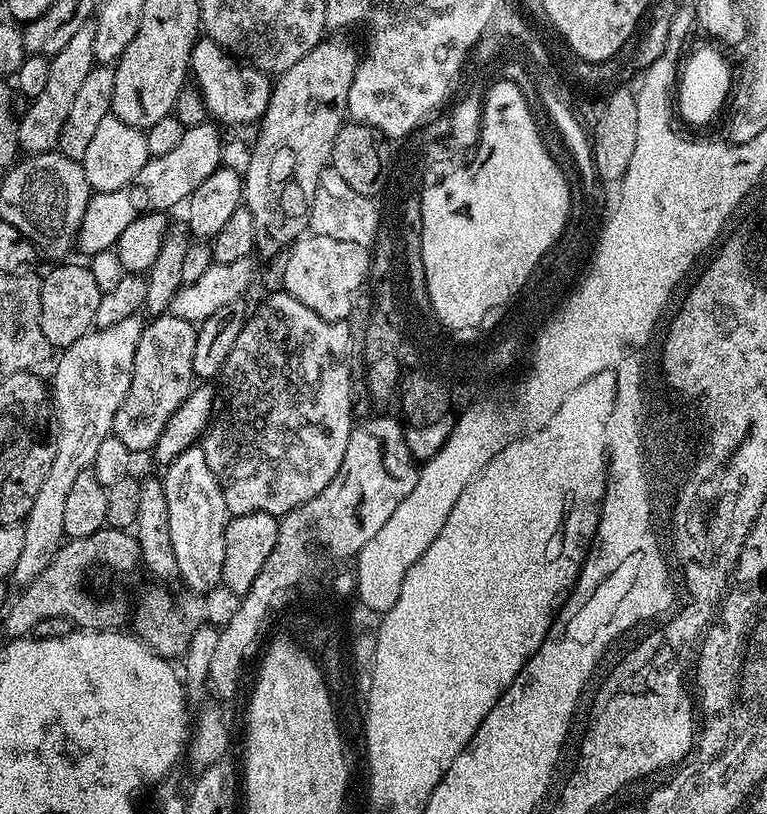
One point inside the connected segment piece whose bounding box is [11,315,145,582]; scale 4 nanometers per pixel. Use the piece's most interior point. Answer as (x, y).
(93, 374)

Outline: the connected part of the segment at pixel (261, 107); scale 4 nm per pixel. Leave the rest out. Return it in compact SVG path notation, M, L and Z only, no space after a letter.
M207 38L196 41L192 51L190 76L196 87L204 94L204 100L208 103L209 117L215 118L221 125L255 125L263 116L274 87L269 73L260 72L251 64L241 62L231 52L225 52L213 40Z

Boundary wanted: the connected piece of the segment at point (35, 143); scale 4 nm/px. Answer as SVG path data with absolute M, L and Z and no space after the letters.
M95 23L83 24L74 38L62 46L62 50L53 52L50 57L50 75L46 81L46 87L42 94L27 105L28 109L19 117L18 142L21 153L33 156L43 152L51 152L60 143L62 125L66 122L66 117L70 115L70 110L74 106L74 98L78 94L78 89L82 87L82 81L86 79L86 74L90 74L92 69L97 67L98 61L94 54L94 30Z

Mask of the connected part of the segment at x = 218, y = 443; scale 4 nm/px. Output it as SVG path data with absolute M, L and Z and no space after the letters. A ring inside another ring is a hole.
M277 290L253 316L251 313L245 319L242 334L238 334L238 342L234 342L234 350L230 350L230 358L226 358L218 377L218 383L226 391L232 392L228 396L229 404L225 408L215 409L208 431L202 437L206 466L214 470L214 478L218 478L218 486L222 486L222 498L226 498L229 517L265 512L279 518L290 510L302 506L310 498L322 494L322 490L326 490L326 486L338 474L342 466L342 458L346 454L344 441L349 441L354 427L354 421L348 409L350 396L348 391L354 387L352 372L348 369L348 343L352 340L352 332L347 328L348 326L343 320L327 320L314 314L310 306L302 306L298 298L294 298L289 292L283 290Z

